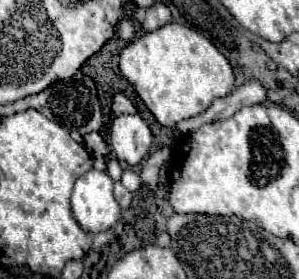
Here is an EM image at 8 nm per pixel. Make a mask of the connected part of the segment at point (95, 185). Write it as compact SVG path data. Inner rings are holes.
M92 168L76 180L72 190L72 214L90 234L106 232L118 224L122 212L114 200L112 178L108 172Z

